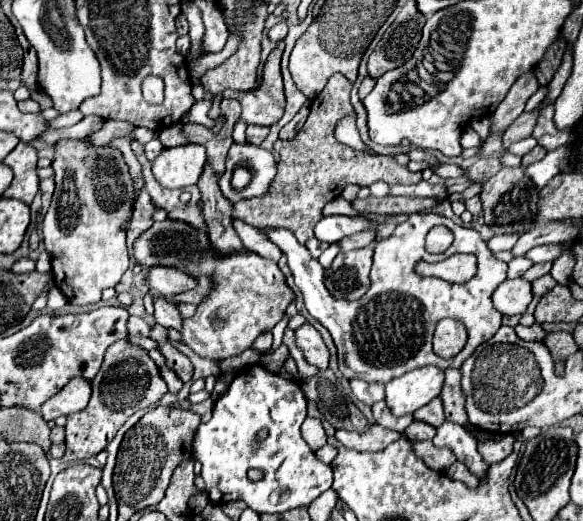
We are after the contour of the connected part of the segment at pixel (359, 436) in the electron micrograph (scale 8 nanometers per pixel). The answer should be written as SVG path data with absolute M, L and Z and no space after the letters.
M372 425L366 433L344 431L344 429L338 429L336 431L336 439L344 447L354 449L354 451L382 451L384 447L388 447L390 443L394 443L400 437L402 437L402 433L384 429L380 425Z

